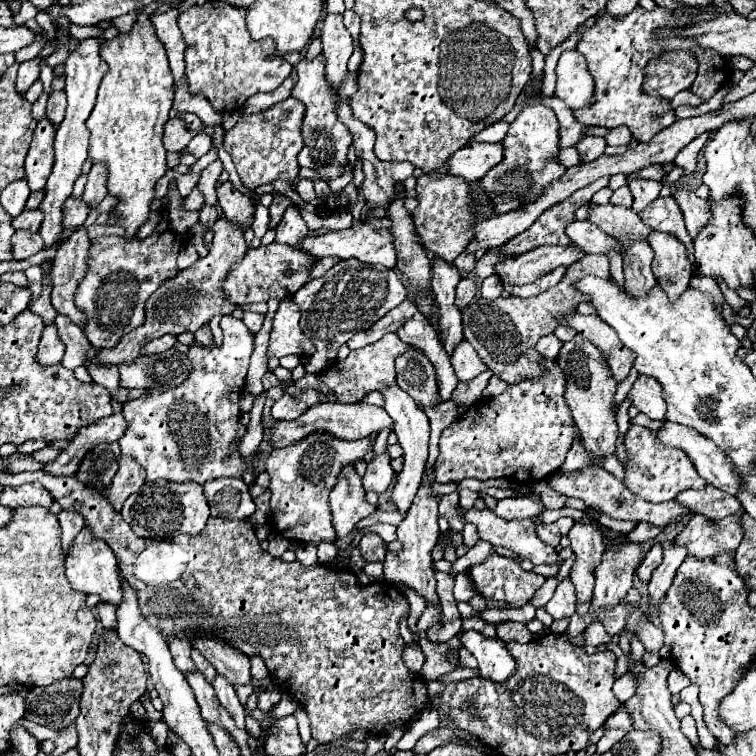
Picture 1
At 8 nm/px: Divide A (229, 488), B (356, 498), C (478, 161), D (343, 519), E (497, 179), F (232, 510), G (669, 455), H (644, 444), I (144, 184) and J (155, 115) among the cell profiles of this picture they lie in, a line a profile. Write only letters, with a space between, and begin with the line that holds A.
A F
B D
C
E
G H
I J

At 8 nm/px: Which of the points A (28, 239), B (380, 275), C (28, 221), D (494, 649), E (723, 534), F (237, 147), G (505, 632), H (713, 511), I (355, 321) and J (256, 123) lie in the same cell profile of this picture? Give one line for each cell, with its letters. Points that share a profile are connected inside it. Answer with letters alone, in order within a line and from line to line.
A
B I
C
D
E
F J
G
H

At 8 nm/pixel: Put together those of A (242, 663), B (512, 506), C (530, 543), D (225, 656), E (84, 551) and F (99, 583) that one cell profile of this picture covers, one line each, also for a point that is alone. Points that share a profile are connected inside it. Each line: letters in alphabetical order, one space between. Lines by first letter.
A D
B
C
E F

